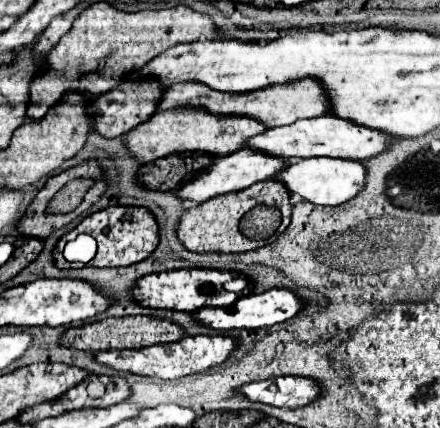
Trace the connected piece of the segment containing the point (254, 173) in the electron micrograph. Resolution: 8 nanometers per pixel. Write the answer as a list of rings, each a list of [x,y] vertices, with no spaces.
[[[240,149],[234,151],[232,155],[226,157],[218,157],[214,159],[214,163],[210,163],[210,167],[198,175],[194,175],[194,179],[190,179],[188,183],[184,183],[178,191],[176,197],[184,199],[184,201],[194,201],[194,203],[204,203],[210,197],[218,197],[224,193],[232,193],[232,191],[240,191],[246,189],[258,181],[270,179],[272,175],[276,175],[288,161],[286,159],[274,159],[270,155],[262,155],[258,151],[250,151],[250,149]]]

